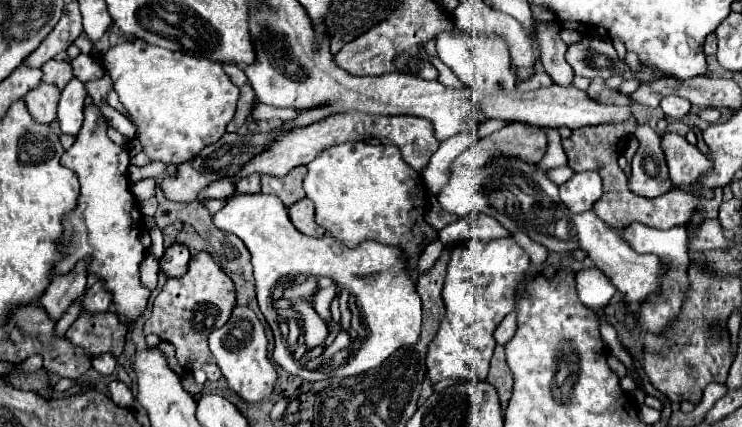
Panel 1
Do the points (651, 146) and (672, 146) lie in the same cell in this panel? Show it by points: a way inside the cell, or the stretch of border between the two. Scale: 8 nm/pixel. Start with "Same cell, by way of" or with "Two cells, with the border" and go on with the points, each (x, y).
Two cells, with the border (660, 136), (661, 148), (663, 149), (663, 154), (665, 155), (665, 160), (668, 166), (669, 178), (672, 184), (674, 184), (674, 187)

